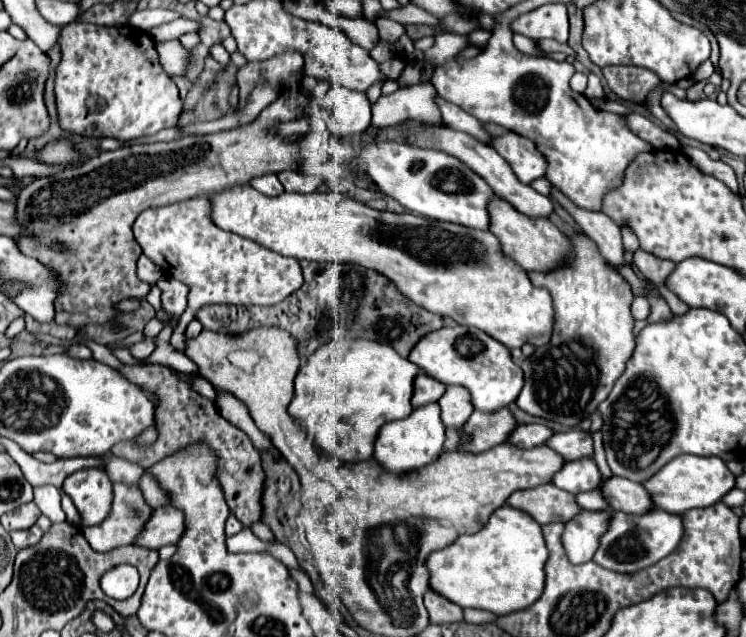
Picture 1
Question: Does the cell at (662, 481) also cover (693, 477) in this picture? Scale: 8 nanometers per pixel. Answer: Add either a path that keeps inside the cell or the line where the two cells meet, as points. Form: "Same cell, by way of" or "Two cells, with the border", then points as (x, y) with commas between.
Same cell, by way of (678, 482)

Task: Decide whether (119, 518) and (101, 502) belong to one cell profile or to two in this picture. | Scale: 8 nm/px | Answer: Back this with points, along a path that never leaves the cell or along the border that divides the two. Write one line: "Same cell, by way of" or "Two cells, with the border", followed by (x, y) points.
Two cells, with the border (81, 528), (98, 525), (98, 523), (101, 523), (110, 515), (114, 500), (113, 484)

